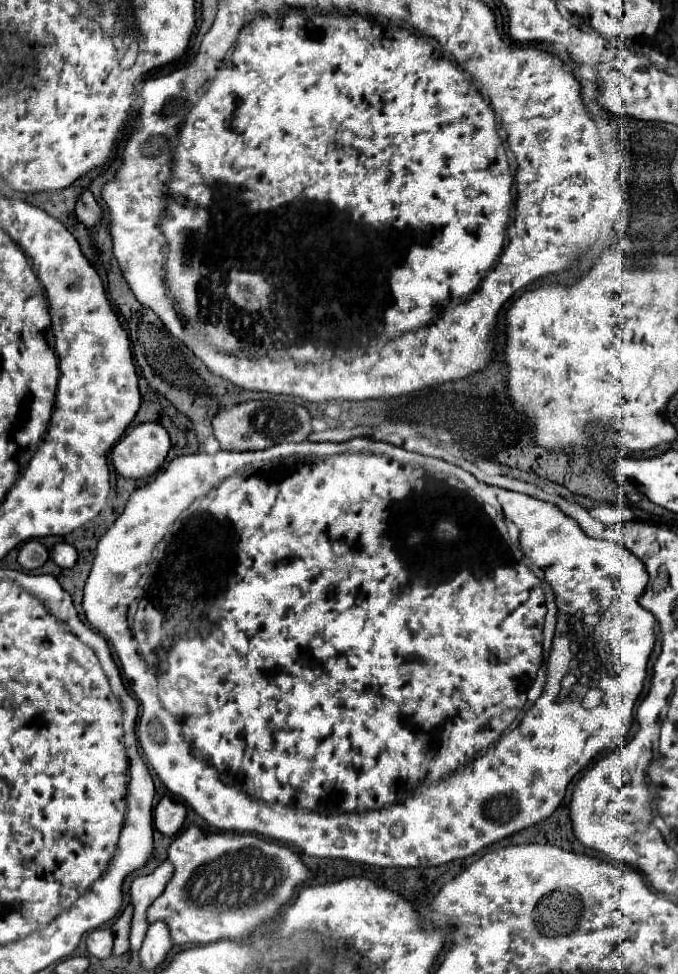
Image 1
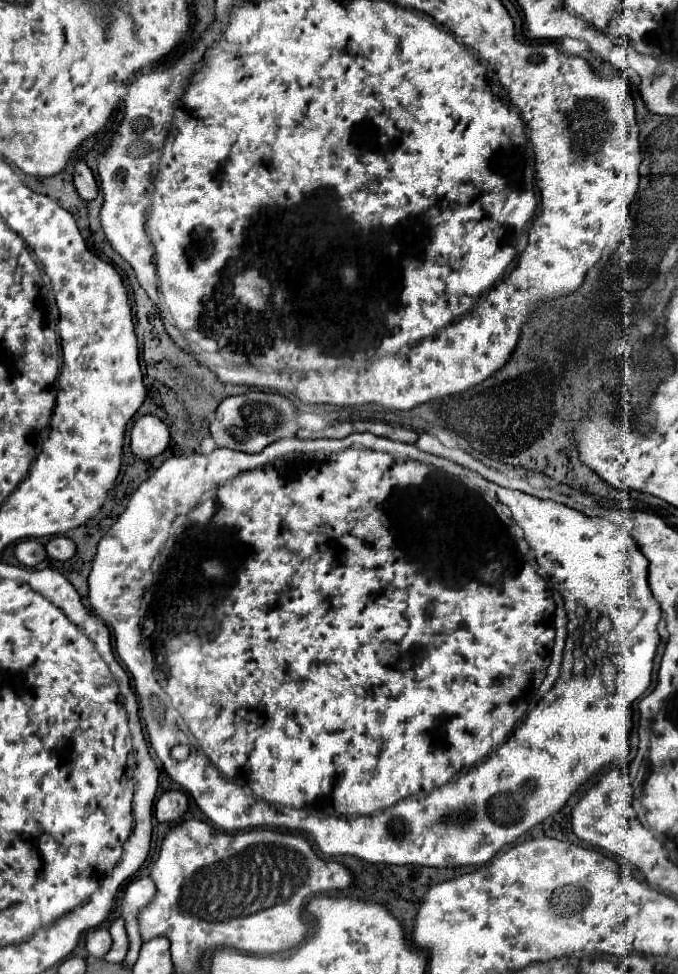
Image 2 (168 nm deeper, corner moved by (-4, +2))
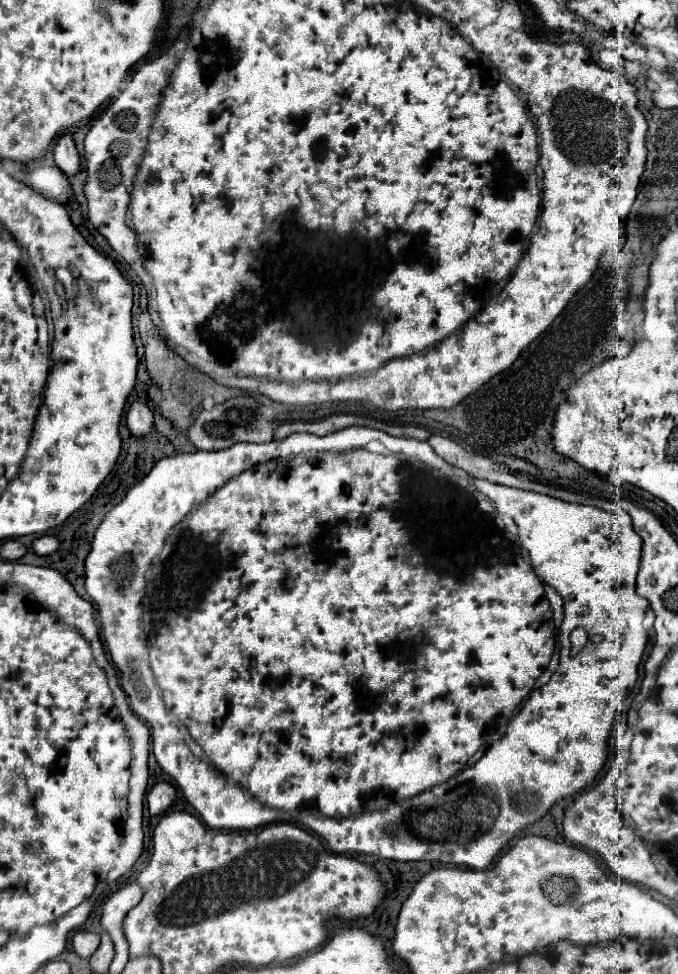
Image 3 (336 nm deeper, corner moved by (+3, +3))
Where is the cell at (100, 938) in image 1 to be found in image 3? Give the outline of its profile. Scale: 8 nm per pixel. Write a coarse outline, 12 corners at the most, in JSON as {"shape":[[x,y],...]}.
{"shape":[[76,931],[72,947],[80,957],[90,957],[100,945],[100,935]]}

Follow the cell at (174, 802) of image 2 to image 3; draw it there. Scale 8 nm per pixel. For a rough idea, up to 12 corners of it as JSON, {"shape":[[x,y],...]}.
{"shape":[[156,783],[148,789],[150,815],[160,815],[176,799],[170,783]]}

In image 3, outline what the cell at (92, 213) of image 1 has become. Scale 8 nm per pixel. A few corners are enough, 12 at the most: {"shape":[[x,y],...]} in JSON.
{"shape":[[70,133],[58,137],[54,161],[66,175],[80,171]]}

